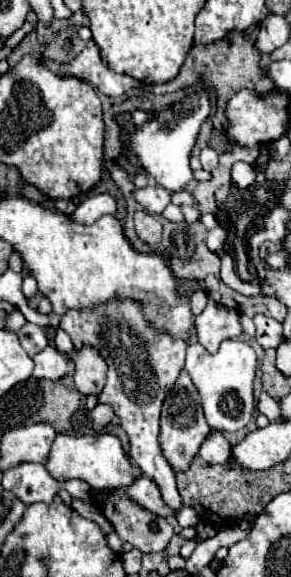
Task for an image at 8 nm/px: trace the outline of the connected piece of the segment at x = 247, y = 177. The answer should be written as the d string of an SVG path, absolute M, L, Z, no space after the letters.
M235 164L231 178L235 186L239 186L241 190L247 190L255 184L255 170L253 166L247 166L247 164Z

